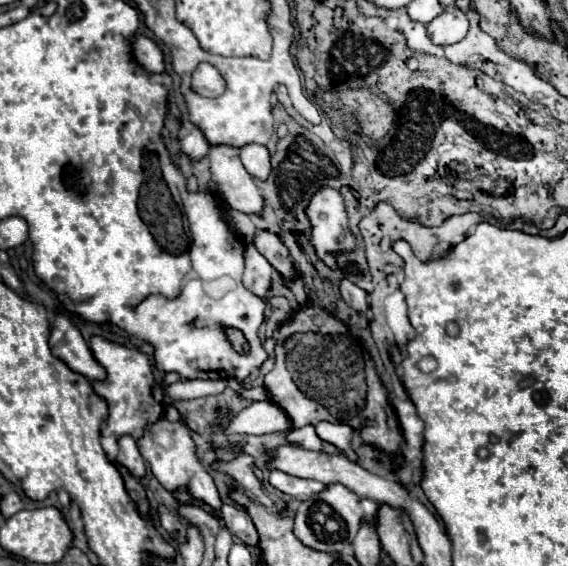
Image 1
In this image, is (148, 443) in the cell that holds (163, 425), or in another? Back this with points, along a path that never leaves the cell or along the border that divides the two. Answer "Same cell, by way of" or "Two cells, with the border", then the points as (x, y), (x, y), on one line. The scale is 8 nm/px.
Same cell, by way of (148, 436)

